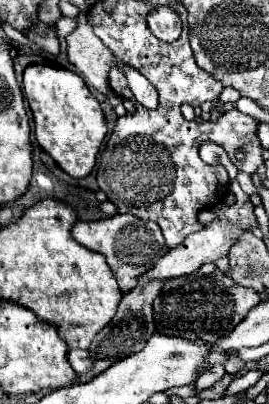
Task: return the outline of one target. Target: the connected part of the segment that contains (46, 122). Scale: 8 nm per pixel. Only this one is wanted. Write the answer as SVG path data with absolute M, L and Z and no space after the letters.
M32 64L24 70L24 94L34 116L34 134L38 144L58 162L72 178L86 178L106 136L106 120L100 102L88 90L84 80L66 68Z

